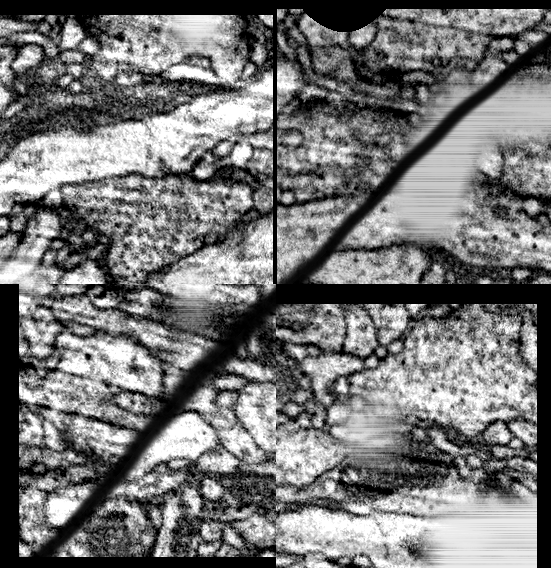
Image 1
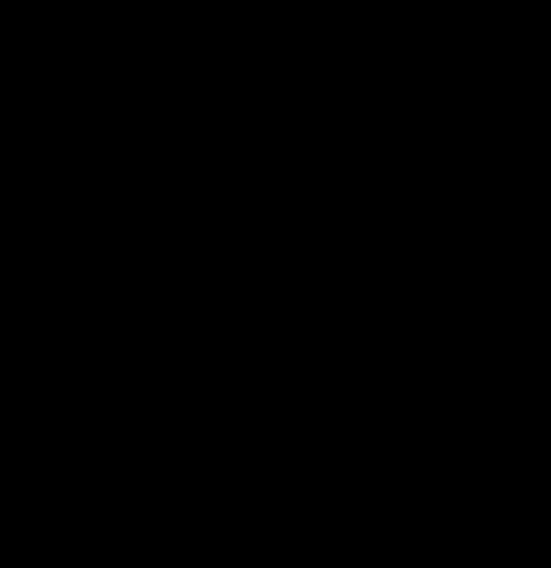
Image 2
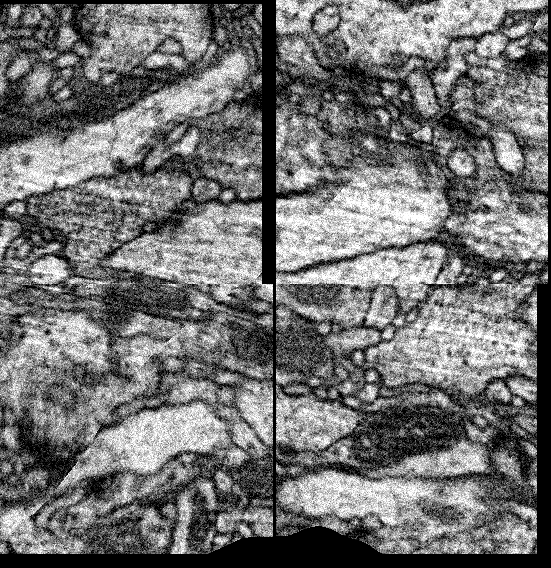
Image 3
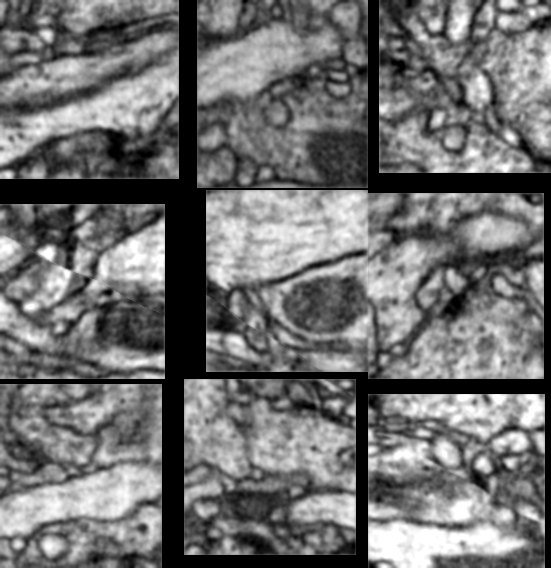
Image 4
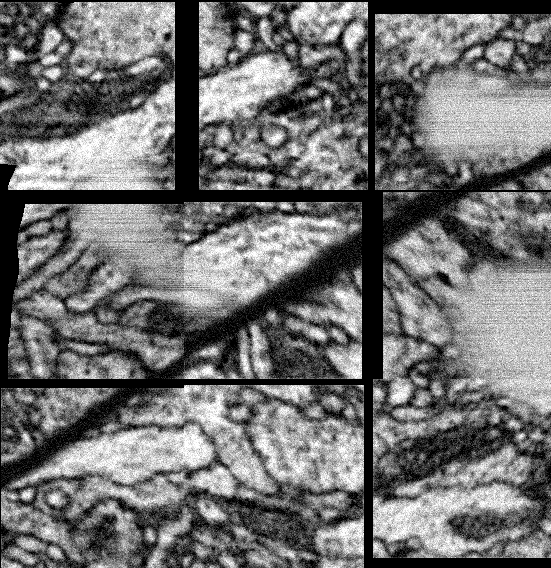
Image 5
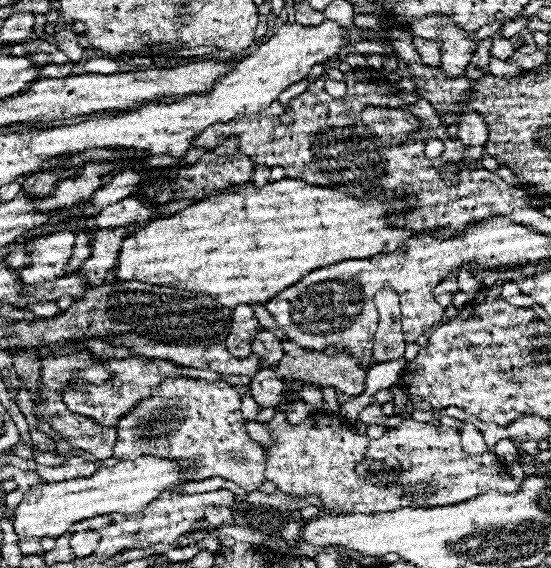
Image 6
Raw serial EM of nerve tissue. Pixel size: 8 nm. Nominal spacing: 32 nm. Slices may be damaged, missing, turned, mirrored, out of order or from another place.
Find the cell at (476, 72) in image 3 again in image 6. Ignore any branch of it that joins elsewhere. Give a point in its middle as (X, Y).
(498, 69)

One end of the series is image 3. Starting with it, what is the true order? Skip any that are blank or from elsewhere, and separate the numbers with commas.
3, 1, 5, 4, 6

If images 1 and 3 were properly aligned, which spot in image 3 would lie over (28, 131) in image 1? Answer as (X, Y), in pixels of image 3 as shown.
(6, 143)

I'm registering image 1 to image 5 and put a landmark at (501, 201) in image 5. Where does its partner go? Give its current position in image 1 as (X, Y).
(477, 211)

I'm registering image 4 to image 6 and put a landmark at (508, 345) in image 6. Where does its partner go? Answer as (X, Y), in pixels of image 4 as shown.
(500, 339)

